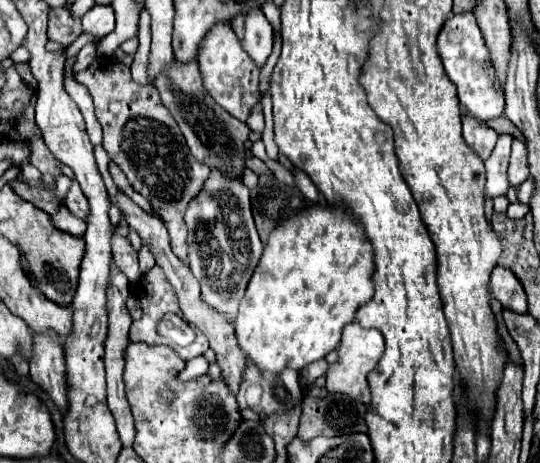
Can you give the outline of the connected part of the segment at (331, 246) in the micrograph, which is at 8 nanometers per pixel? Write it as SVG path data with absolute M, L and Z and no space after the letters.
M312 207L312 209L306 209L306 211L298 213L298 215L292 215L278 229L274 229L270 233L268 245L264 247L264 253L262 253L262 259L260 259L260 263L258 263L258 267L256 267L256 271L254 271L250 283L248 283L246 295L240 301L240 313L238 313L236 323L234 323L236 337L238 337L238 347L244 351L244 355L260 371L268 371L268 373L282 373L284 369L296 369L296 371L300 371L306 365L324 359L330 351L334 351L338 347L340 337L342 337L342 327L346 323L352 323L354 321L354 313L358 311L358 307L372 297L372 293L374 293L372 271L374 271L374 253L372 253L372 247L364 239L364 233L362 233L360 225L356 225L356 221L352 221L348 211L344 211L344 209L332 209L332 207Z

